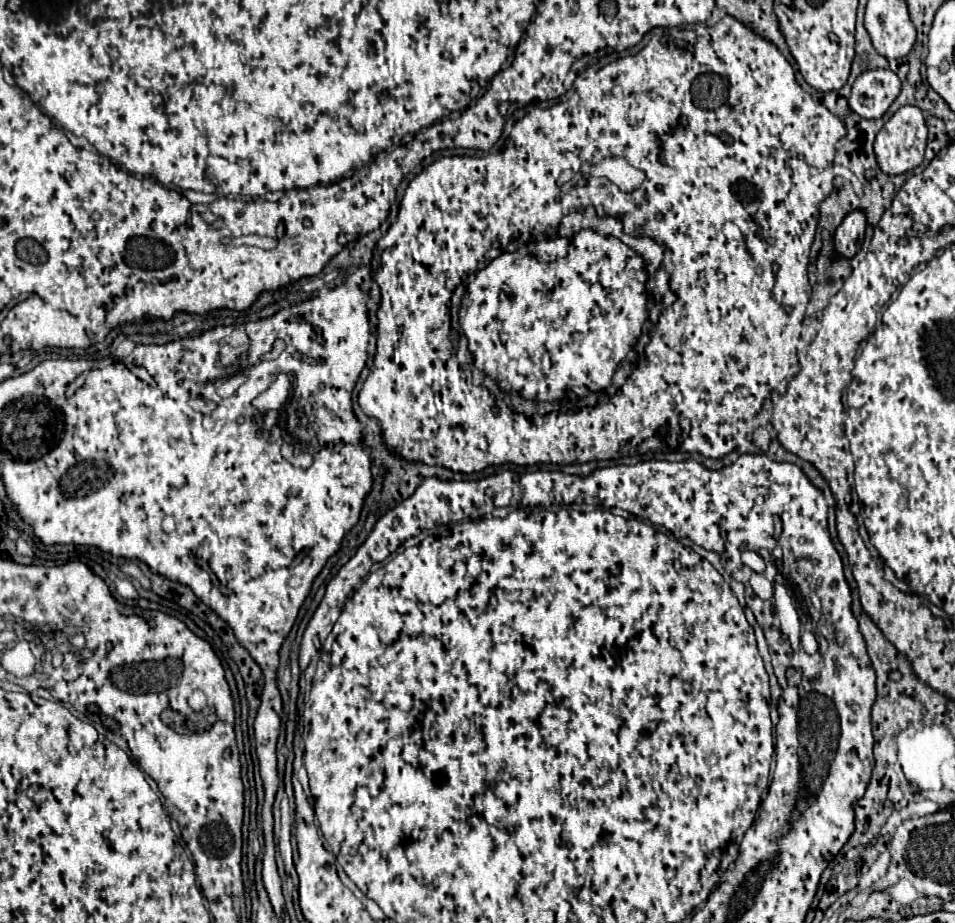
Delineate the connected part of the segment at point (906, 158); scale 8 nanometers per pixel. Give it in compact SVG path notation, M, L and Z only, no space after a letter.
M902 106L877 134L874 142L874 152L880 169L889 176L904 174L912 168L916 168L926 150L926 140L928 140L928 126L926 118L916 106Z

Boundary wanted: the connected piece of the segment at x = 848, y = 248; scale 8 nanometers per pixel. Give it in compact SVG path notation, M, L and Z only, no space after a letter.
M860 210L850 212L842 220L842 224L838 226L838 230L834 234L836 252L846 256L846 258L852 258L862 246L864 230L866 230L866 216L864 216L864 212L860 212Z

